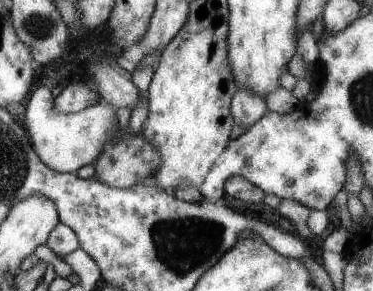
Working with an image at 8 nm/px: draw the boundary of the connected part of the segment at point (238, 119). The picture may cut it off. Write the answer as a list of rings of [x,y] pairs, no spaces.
[[[237,89],[229,103],[233,122],[243,130],[248,129],[266,111],[265,101],[247,89]]]

